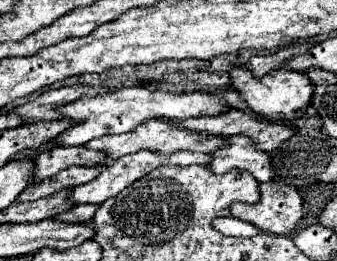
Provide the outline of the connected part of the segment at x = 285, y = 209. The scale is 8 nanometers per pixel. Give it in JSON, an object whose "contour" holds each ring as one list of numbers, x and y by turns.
{"contour":[[262,183,258,203,232,203,230,215,252,223,262,233,288,235,302,219,302,197,284,183]]}

